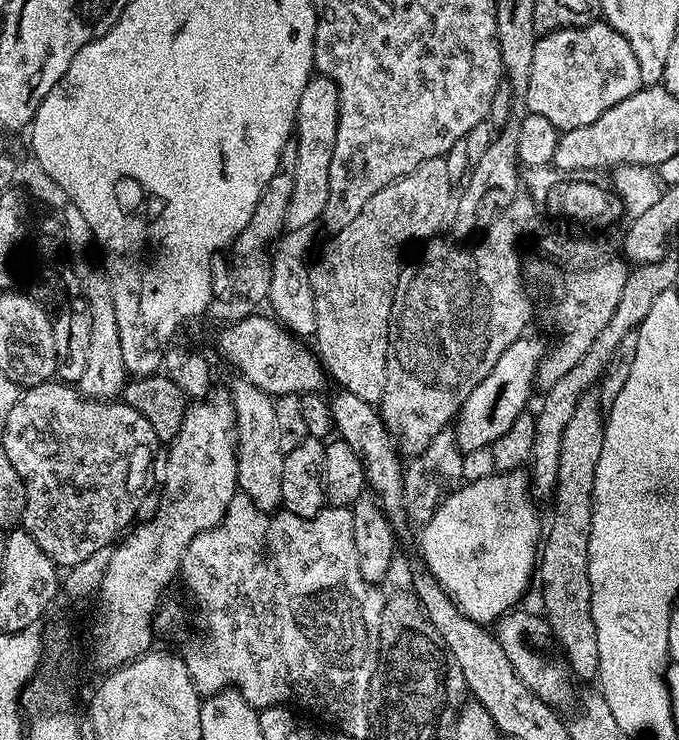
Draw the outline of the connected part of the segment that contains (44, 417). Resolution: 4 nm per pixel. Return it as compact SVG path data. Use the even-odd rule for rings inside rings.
M49 382L23 389L18 402L14 402L14 406L10 406L10 410L3 413L2 420L4 420L2 447L6 450L6 455L10 457L14 470L18 470L18 478L22 478L22 486L26 490L22 526L28 531L30 538L34 538L34 542L38 542L40 549L56 565L61 569L68 568L64 570L76 570L79 564L84 564L91 556L98 555L104 547L107 549L117 537L127 533L133 527L134 521L137 519L135 516L139 514L140 507L143 506L144 499L148 496L148 483L152 480L152 467L156 464L156 447L158 447L154 426L150 426L150 422L146 422L146 418L142 418L142 414L138 414L138 410L134 410L134 406L123 402L89 400L81 396L75 387L63 382Z

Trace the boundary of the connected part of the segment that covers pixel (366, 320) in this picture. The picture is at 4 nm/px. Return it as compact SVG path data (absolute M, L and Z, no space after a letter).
M442 156L430 158L401 180L378 190L378 194L374 194L374 198L362 206L358 218L354 218L350 226L327 237L328 241L320 252L320 261L311 269L314 314L317 315L314 348L318 359L324 365L325 373L331 379L333 376L343 391L358 394L362 402L379 405L384 383L388 381L388 319L392 313L392 299L402 267L400 255L407 244L435 237L439 233L436 231L443 224L445 227L449 219L454 192L452 196L452 176L448 173L448 162Z

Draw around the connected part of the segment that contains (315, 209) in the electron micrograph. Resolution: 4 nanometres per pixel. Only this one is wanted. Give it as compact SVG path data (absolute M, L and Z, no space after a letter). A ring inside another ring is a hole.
M316 74L309 80L302 98L298 98L298 114L294 129L294 194L286 206L286 225L289 229L315 225L322 210L326 210L326 197L330 195L330 158L334 158L334 142L338 138L340 95L336 83Z

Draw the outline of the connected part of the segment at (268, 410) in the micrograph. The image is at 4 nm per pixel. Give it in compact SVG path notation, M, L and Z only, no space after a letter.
M237 379L237 384L230 391L232 408L236 412L236 465L238 478L236 483L243 495L251 498L256 507L266 513L273 513L281 507L282 498L282 462L284 454L278 450L278 430L274 427L274 400L258 390L258 386L247 380Z

